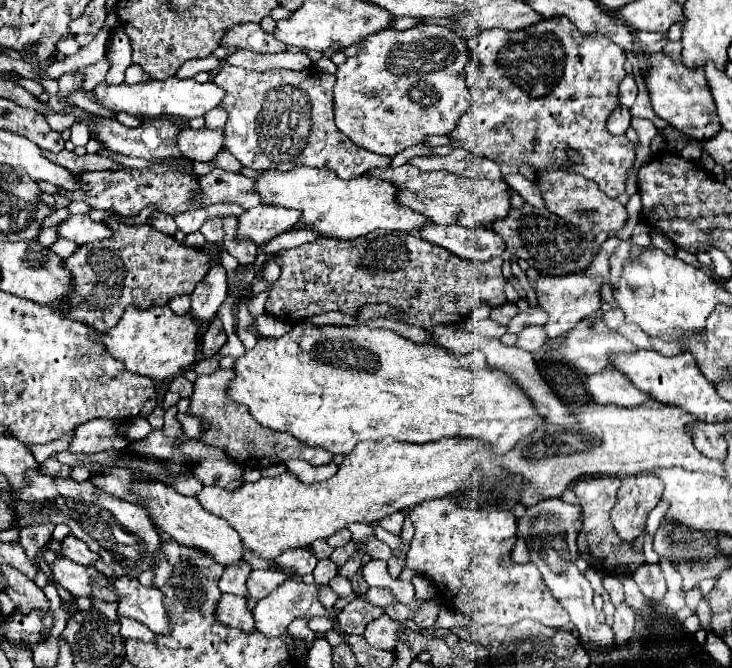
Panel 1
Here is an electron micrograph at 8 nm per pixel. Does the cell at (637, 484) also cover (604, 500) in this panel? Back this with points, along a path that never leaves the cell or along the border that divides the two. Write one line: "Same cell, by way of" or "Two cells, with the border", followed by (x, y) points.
Two cells, with the border (621, 480), (616, 504), (609, 512), (609, 516), (614, 526), (614, 531), (624, 541), (632, 543)

